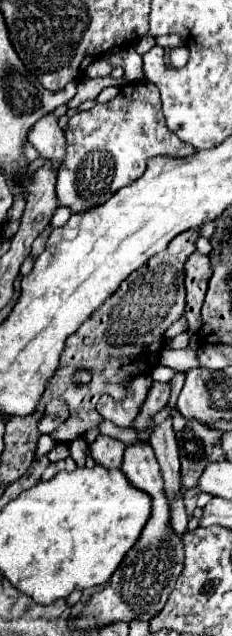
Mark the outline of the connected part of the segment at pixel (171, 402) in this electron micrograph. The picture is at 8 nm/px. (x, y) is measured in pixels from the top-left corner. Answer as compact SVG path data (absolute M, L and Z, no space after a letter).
M176 374L172 380L170 380L171 393L167 405L173 412L177 412L176 403L182 390L182 384L184 384L184 374Z

